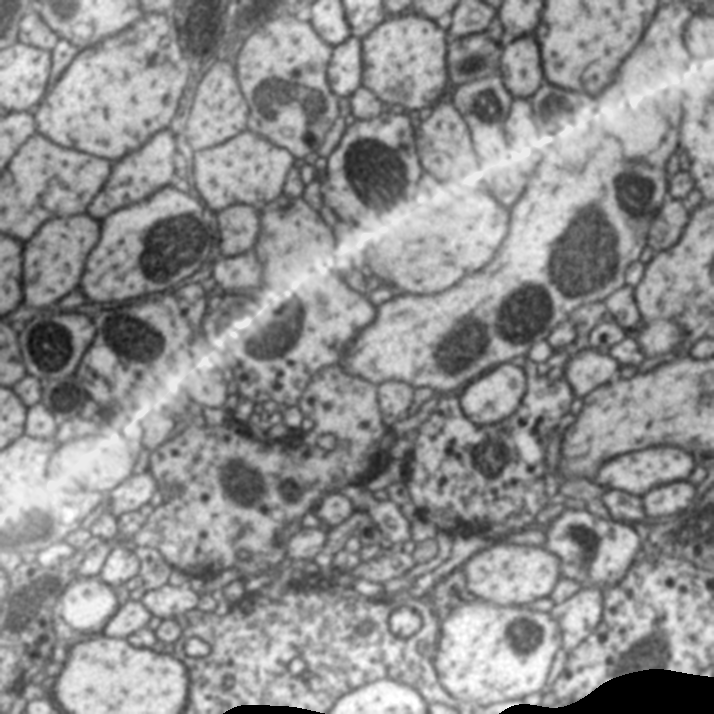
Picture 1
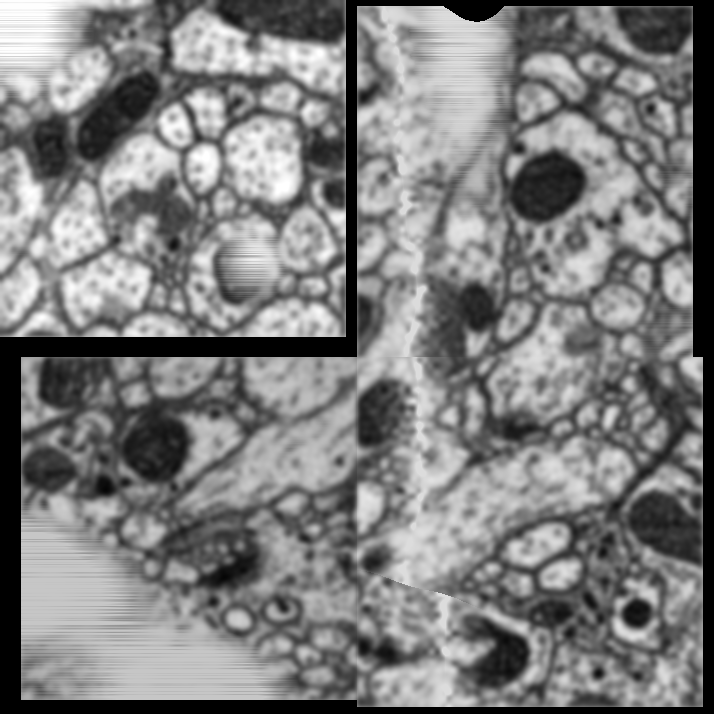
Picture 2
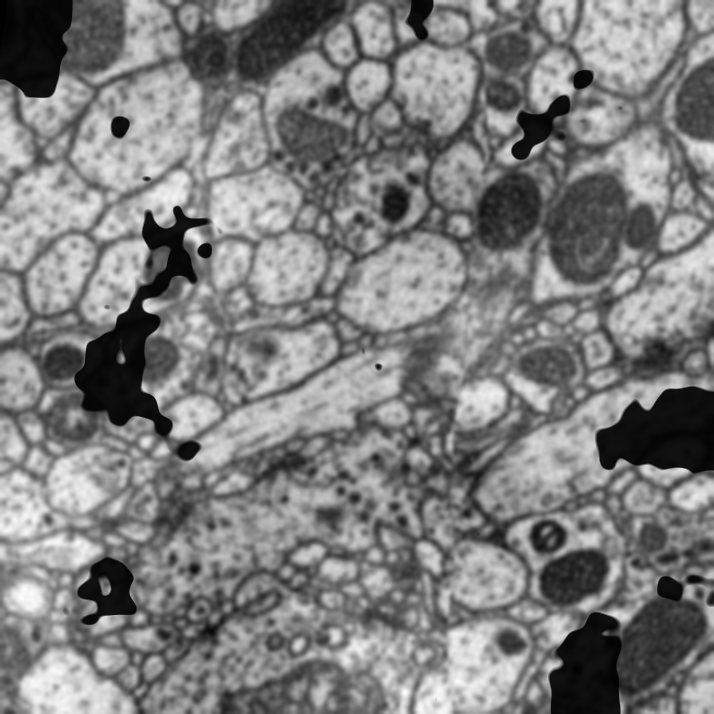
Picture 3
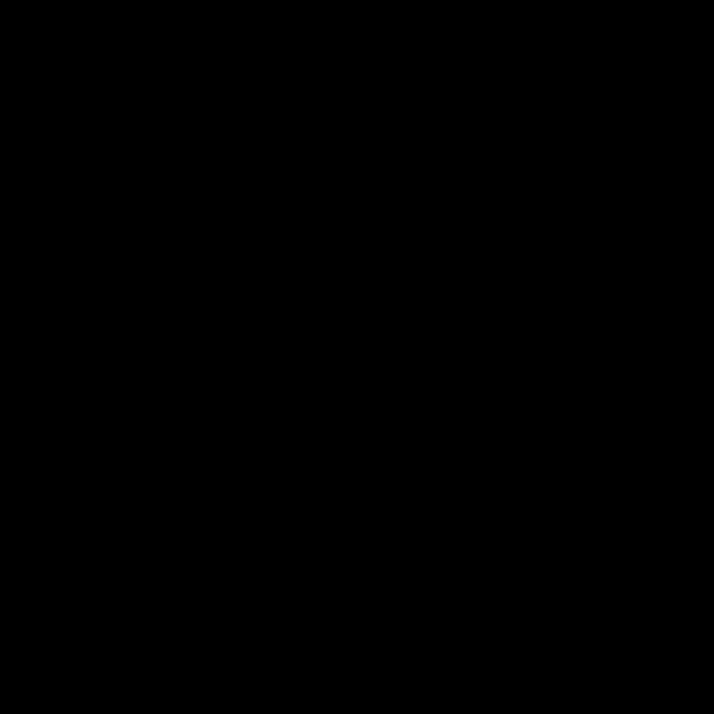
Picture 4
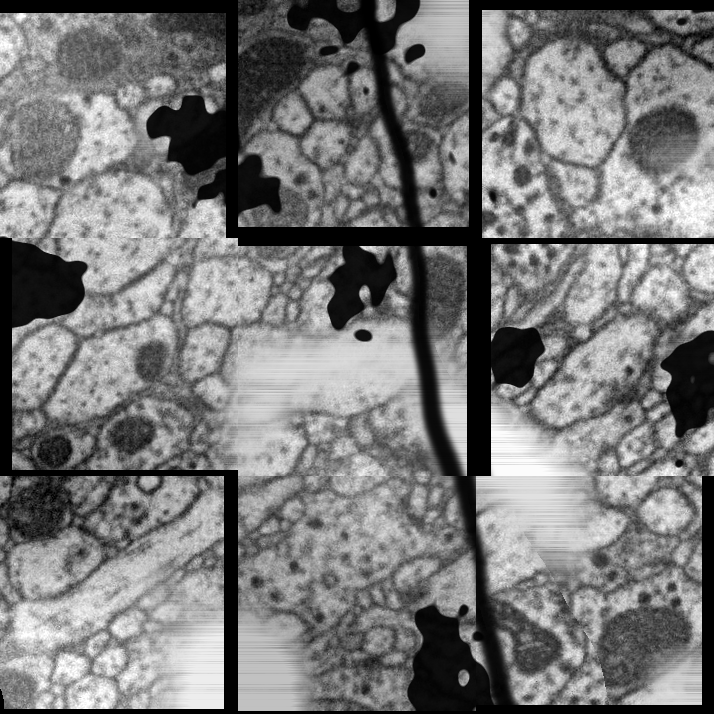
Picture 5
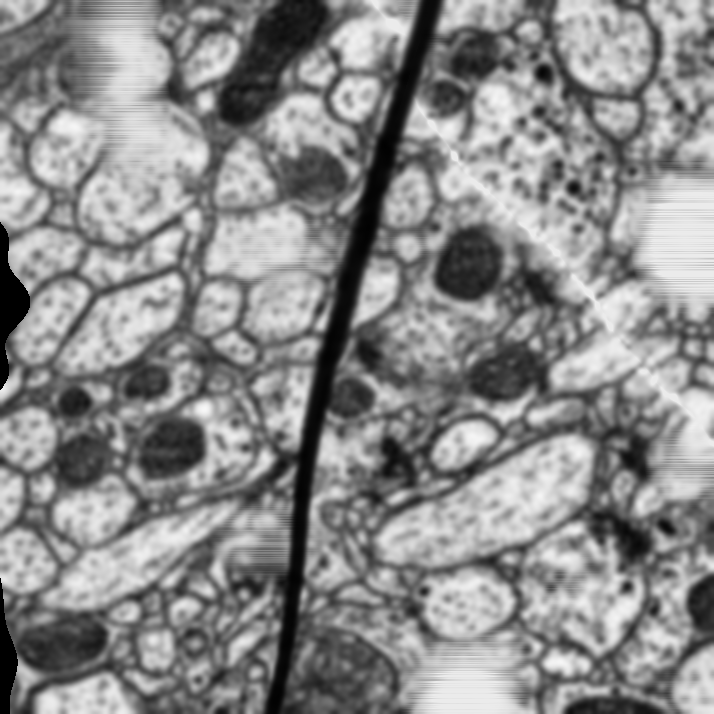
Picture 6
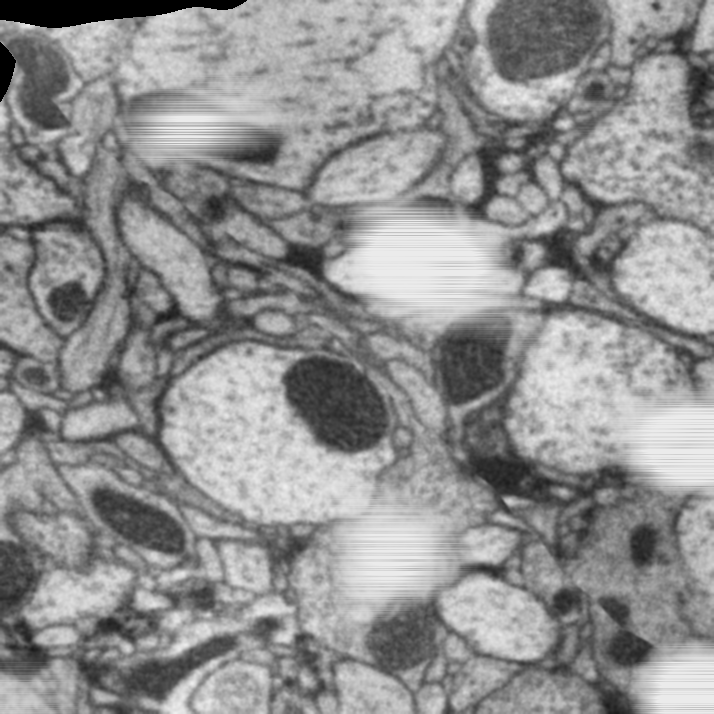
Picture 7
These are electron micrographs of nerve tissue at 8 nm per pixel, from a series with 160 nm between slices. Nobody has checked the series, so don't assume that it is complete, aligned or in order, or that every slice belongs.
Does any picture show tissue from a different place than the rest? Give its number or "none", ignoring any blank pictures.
7

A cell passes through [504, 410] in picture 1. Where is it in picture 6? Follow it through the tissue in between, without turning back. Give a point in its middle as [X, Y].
[466, 442]

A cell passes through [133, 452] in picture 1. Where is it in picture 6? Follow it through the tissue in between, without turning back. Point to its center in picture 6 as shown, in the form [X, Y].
[88, 515]

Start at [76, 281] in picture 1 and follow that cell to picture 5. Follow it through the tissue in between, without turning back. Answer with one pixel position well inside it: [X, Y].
[26, 383]

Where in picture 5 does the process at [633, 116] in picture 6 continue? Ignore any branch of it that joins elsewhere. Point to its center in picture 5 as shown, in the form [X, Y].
[579, 186]

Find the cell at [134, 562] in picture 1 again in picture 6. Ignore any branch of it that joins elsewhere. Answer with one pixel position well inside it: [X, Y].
[159, 648]

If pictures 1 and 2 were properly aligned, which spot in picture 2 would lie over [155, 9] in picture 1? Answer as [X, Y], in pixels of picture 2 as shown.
[3, 129]

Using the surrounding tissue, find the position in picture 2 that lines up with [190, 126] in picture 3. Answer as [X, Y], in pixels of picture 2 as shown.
[33, 226]

